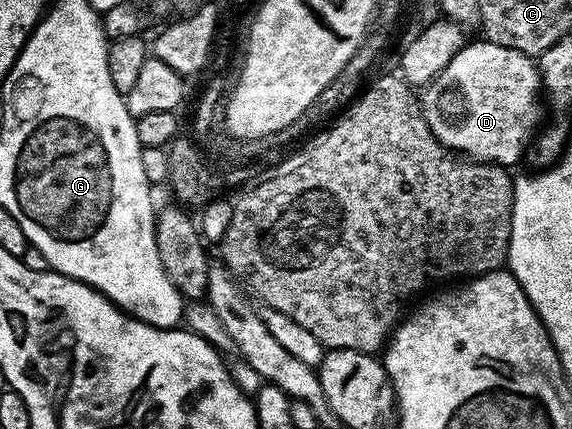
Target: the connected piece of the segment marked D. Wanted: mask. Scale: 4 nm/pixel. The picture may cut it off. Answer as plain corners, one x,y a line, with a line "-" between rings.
478,38
474,44
466,43
453,56
442,72
422,89
419,98
425,109
425,121
437,140
446,148
479,160
482,164
513,166
516,160
522,159
527,142
532,141
542,123
542,92
541,77
534,57

